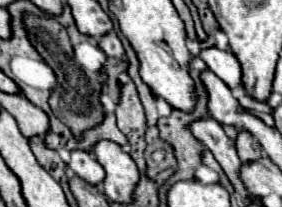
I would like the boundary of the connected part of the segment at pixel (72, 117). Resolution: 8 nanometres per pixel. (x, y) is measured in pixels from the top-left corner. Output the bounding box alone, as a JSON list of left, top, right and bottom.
[25,16,105,140]

